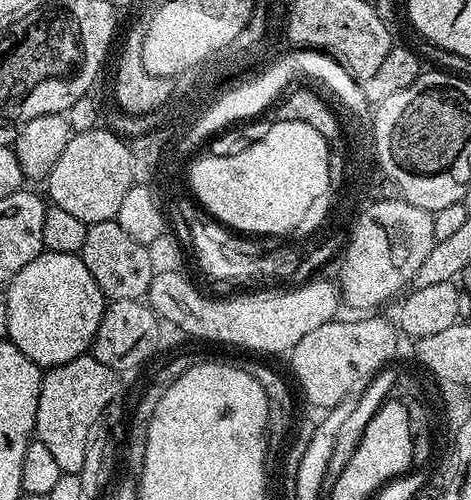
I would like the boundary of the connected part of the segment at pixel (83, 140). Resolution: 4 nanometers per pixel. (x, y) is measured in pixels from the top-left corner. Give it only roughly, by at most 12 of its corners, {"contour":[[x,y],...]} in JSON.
{"contour":[[73,133],[44,181],[88,226],[115,219],[134,183],[129,143]]}

